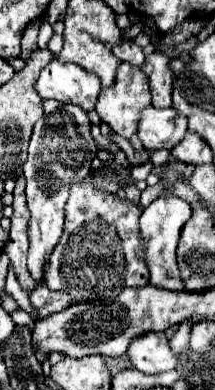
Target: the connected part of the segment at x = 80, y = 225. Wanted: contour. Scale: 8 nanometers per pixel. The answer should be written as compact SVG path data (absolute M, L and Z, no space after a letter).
M92 177L72 185L66 203L64 233L46 267L48 289L64 291L74 301L88 301L118 295L124 287L148 285L148 269L140 251L140 215L142 209L130 201L120 201L118 195L108 195L106 191L96 191Z

